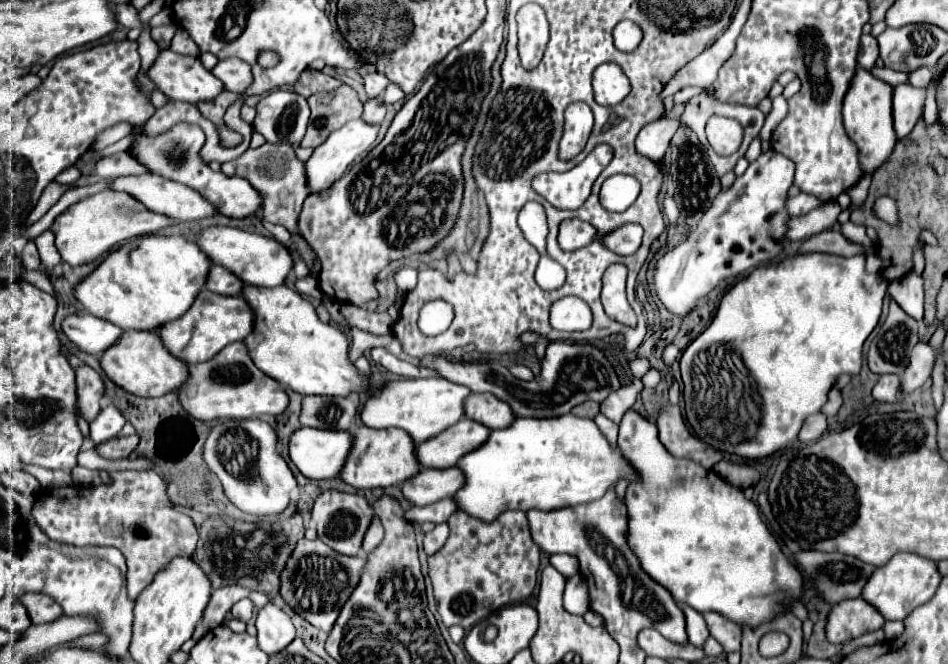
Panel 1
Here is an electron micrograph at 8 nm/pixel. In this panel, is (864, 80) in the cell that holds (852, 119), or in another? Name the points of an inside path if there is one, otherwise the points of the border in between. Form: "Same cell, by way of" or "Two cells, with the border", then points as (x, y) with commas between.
Same cell, by way of (848, 114)

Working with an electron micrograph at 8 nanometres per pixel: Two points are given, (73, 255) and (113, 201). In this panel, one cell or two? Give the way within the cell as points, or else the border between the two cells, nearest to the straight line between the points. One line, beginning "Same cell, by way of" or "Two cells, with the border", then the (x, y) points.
Same cell, by way of (88, 225)

